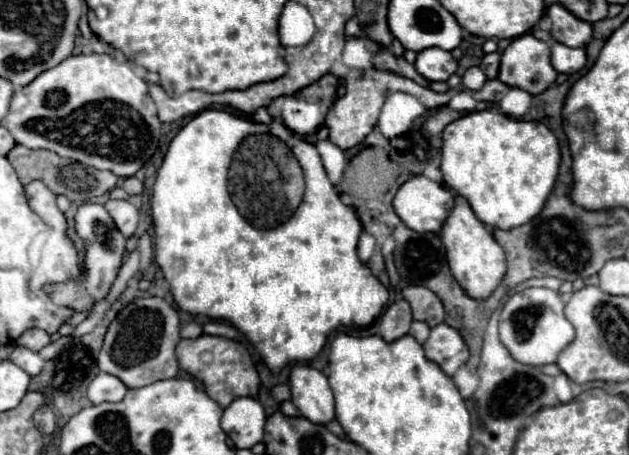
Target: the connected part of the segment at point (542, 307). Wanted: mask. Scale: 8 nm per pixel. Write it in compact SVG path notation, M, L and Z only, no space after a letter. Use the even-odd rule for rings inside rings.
M527 288L509 298L509 302L501 310L499 338L517 362L529 366L553 364L559 352L573 342L575 328L565 318L563 308L565 308L563 296L549 288Z

